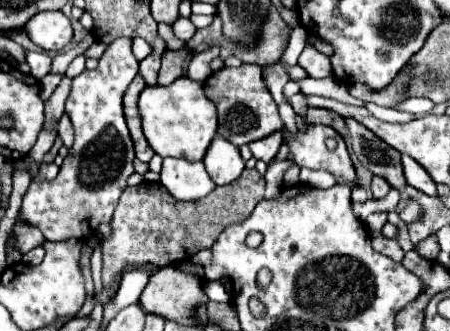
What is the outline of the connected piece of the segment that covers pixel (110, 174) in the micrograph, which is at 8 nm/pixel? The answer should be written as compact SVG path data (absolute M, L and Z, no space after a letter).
M115 39L111 45L107 45L107 51L99 59L99 67L95 71L83 71L81 75L73 77L71 95L65 103L65 111L71 117L73 129L75 129L75 143L69 149L69 155L65 157L59 175L51 183L31 183L21 205L21 217L29 225L35 225L41 229L47 241L67 241L71 237L75 239L89 239L97 233L97 227L101 223L109 223L113 217L113 211L117 207L117 201L127 187L127 179L133 175L133 141L129 135L129 129L125 125L123 117L123 93L133 81L133 77L139 71L139 61L131 53L131 39Z

